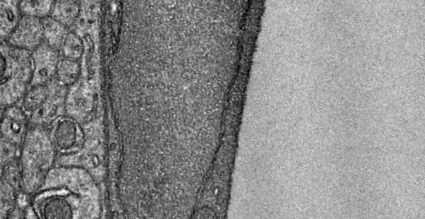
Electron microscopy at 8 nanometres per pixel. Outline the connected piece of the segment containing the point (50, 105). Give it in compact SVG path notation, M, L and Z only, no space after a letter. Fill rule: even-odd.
M55 76L45 86L47 87L45 100L32 111L26 111L29 125L49 127L52 121L65 114L65 99L69 85L62 83Z

